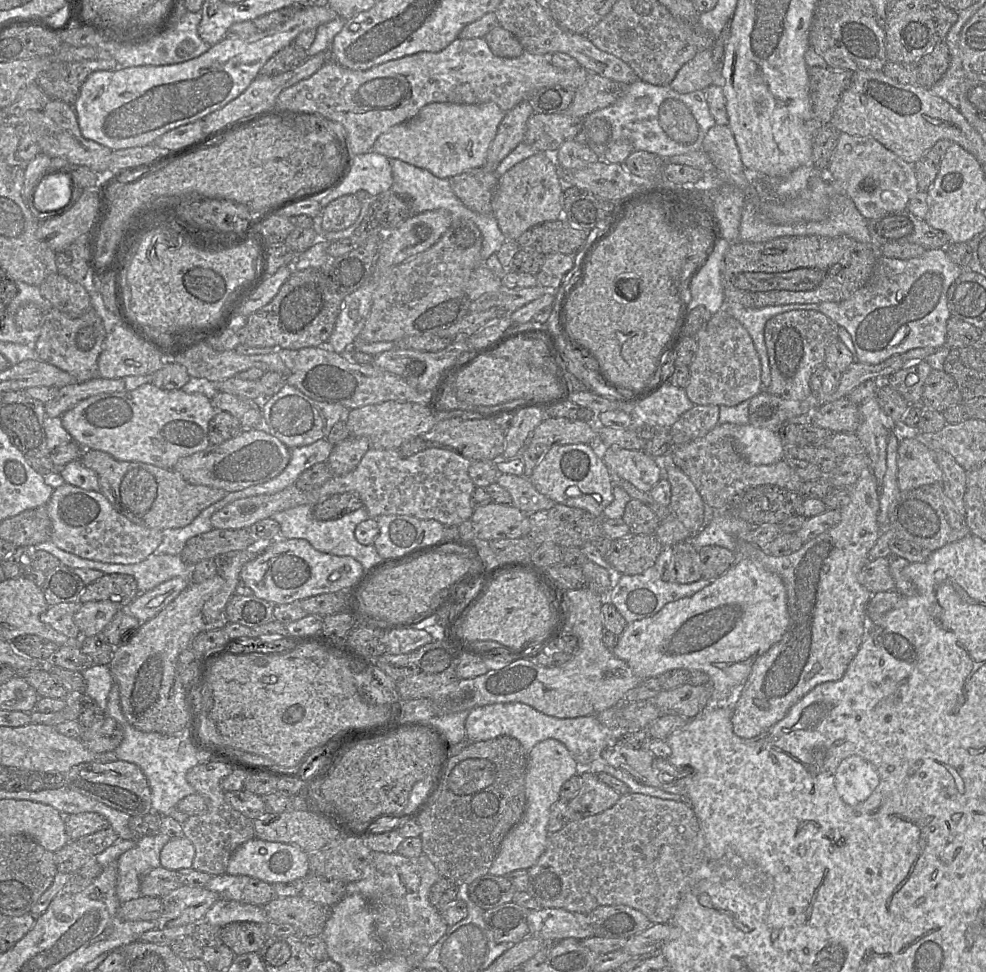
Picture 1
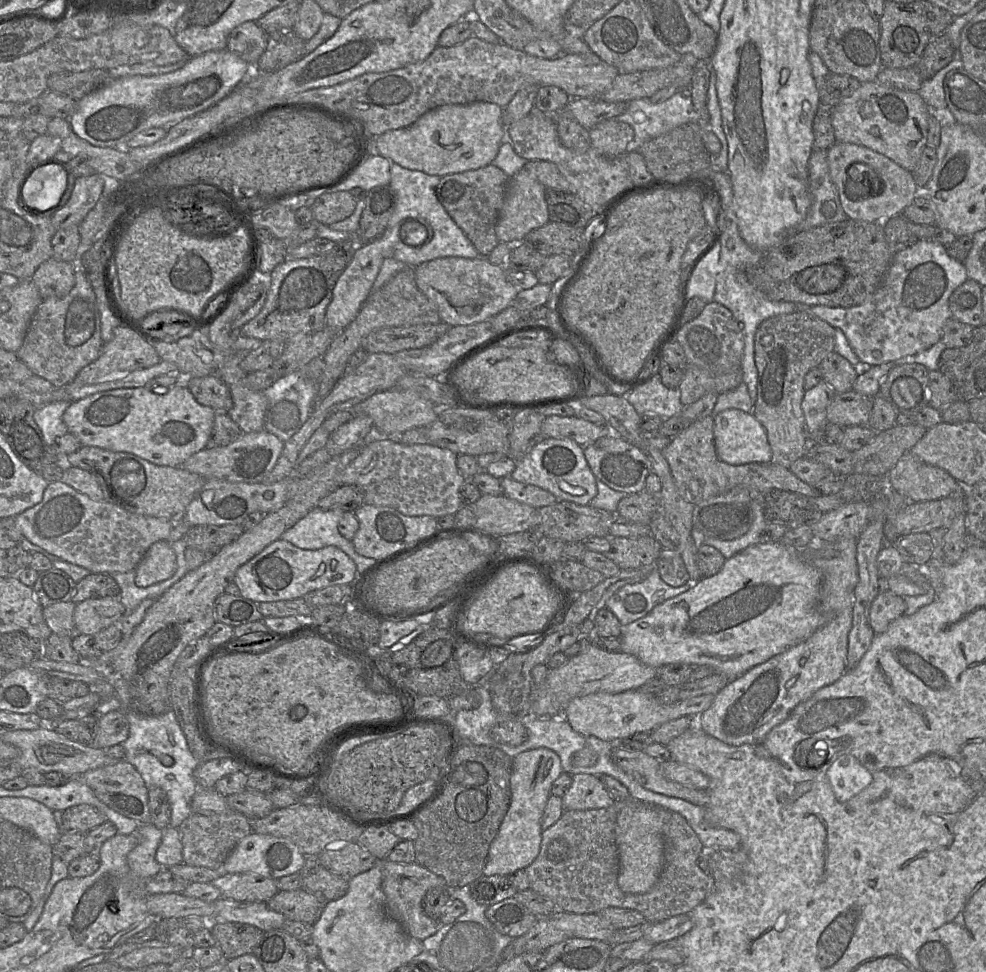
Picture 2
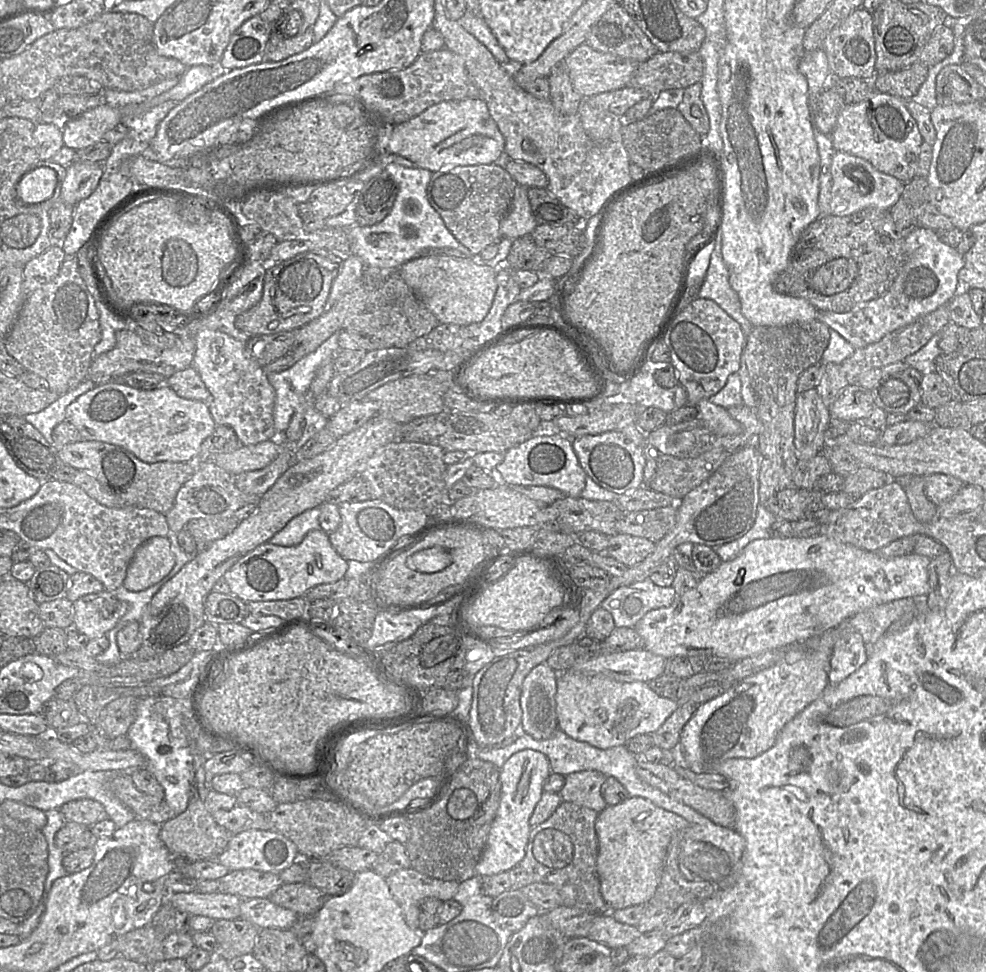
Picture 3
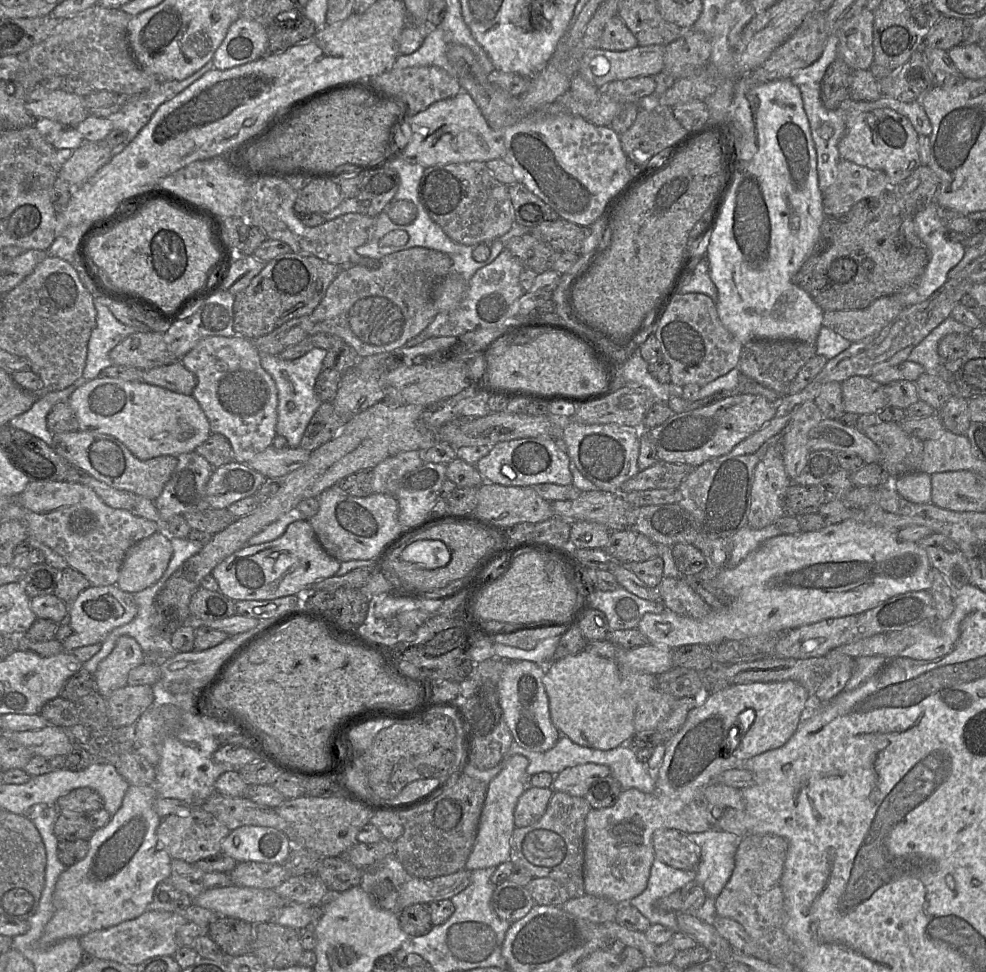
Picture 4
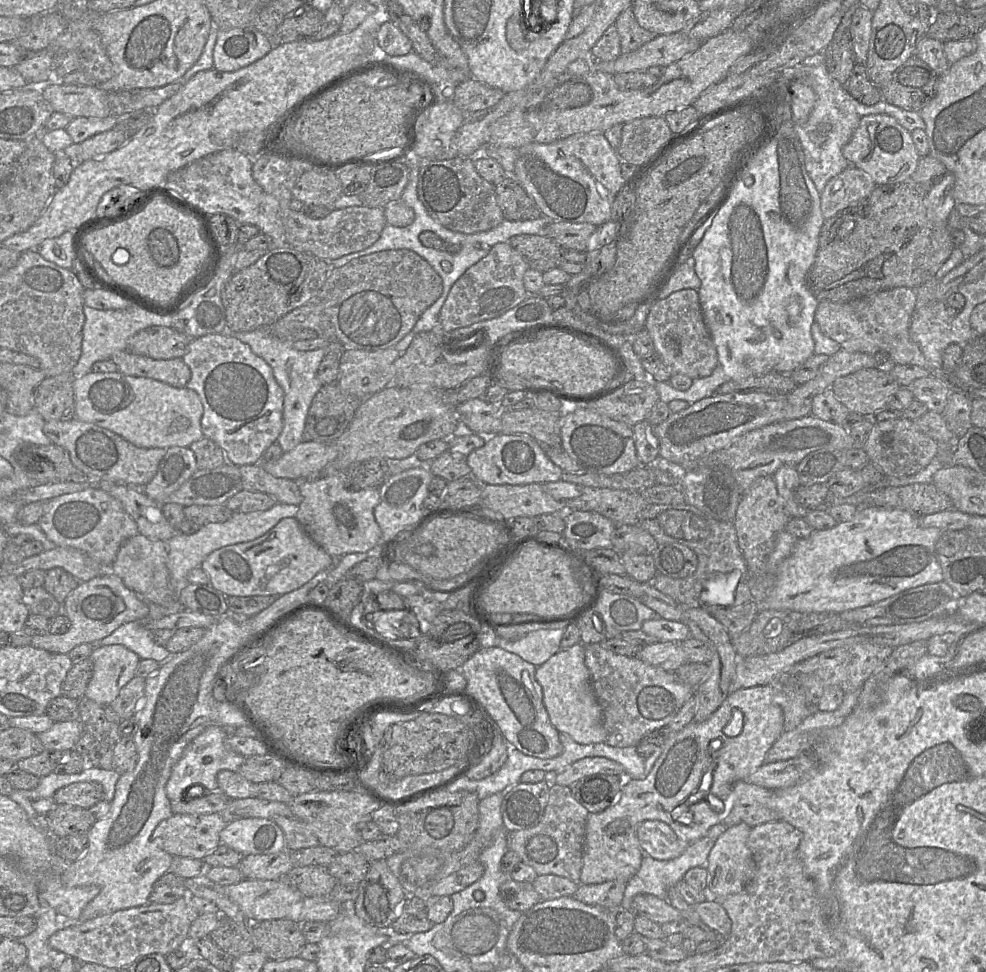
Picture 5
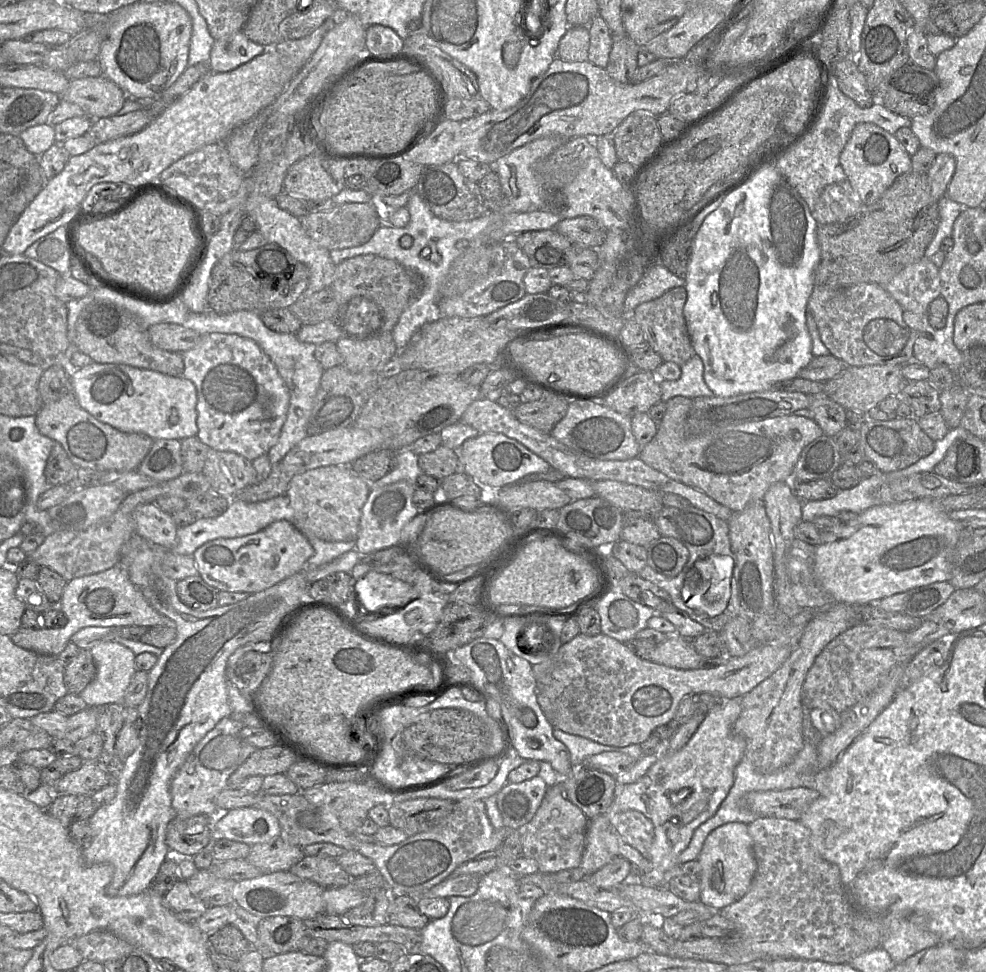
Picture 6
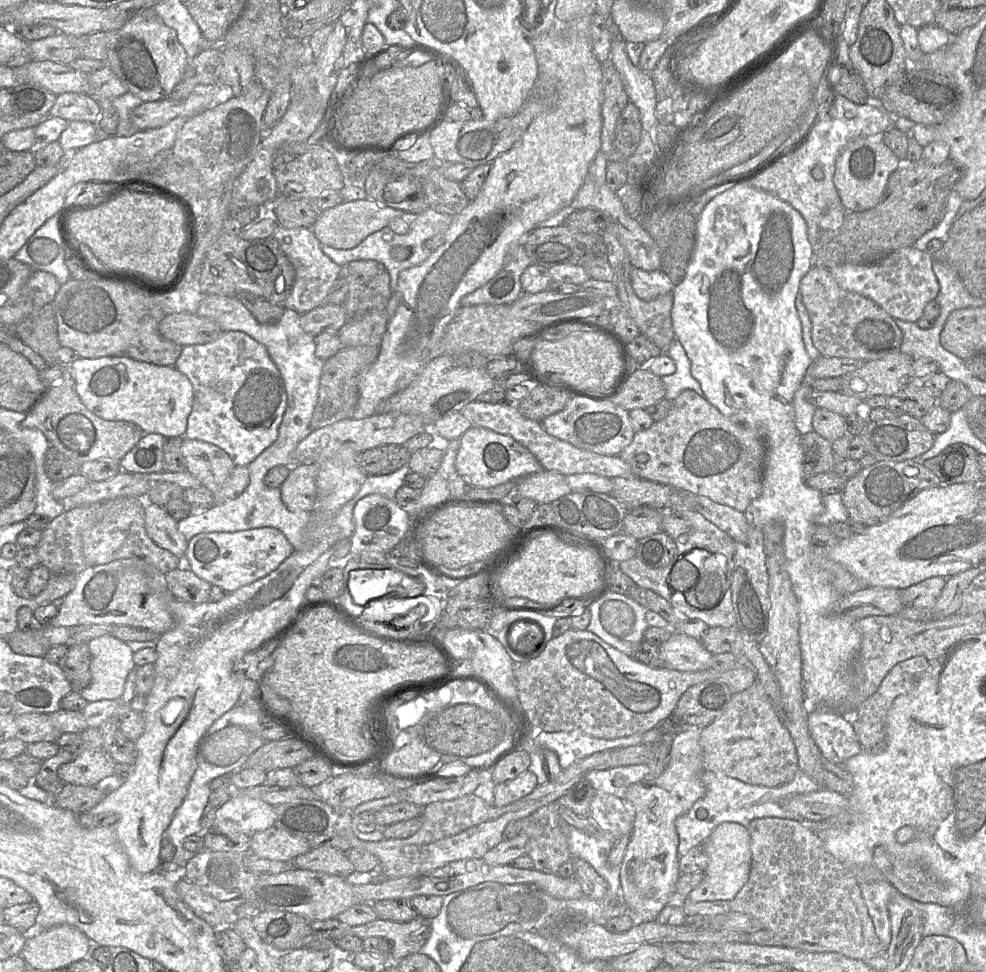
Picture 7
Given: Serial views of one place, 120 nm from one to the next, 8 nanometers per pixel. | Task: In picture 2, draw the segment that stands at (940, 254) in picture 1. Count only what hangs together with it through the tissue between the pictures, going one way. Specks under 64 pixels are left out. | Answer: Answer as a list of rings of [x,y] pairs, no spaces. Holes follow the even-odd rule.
[[[918,240],[914,245],[894,254],[881,284],[865,303],[850,308],[813,306],[810,312],[835,329],[844,332],[862,366],[900,363],[908,361],[941,340],[943,326],[951,318],[950,296],[966,279],[968,279],[967,271],[963,262],[951,258],[947,254],[946,247]]]

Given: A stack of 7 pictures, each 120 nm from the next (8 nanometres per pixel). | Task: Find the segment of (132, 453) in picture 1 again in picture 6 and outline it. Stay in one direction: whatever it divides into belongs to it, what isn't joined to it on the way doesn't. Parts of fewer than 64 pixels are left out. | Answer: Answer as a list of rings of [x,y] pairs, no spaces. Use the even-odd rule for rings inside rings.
[[[93,362],[71,371],[71,390],[84,410],[122,432],[145,434],[153,440],[183,440],[197,435],[196,388],[182,376]]]

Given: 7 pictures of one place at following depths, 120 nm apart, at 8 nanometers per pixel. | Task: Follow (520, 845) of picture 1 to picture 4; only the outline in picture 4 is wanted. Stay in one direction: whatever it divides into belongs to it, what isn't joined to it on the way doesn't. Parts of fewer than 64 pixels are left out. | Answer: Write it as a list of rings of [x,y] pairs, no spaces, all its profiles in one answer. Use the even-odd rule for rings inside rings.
[[[514,755],[505,768],[488,784],[476,840],[465,866],[468,871],[497,867],[510,860],[510,839],[516,828],[513,814],[519,797],[529,786],[526,772],[528,763],[525,756]]]

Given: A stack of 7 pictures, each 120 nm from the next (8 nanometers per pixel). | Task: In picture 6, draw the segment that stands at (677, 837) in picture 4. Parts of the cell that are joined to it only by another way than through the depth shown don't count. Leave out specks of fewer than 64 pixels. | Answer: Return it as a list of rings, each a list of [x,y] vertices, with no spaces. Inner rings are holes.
[[[627,810],[614,817],[613,827],[626,844],[647,855],[654,837],[654,826],[647,817],[638,811]]]

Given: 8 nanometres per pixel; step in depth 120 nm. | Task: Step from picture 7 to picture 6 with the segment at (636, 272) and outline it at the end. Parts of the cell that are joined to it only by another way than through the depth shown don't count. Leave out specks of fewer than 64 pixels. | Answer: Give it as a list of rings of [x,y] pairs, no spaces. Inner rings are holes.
[[[662,264],[655,266],[629,290],[620,317],[633,318],[633,311],[638,305],[657,299],[668,290],[682,287],[685,283],[684,278],[673,274]]]

